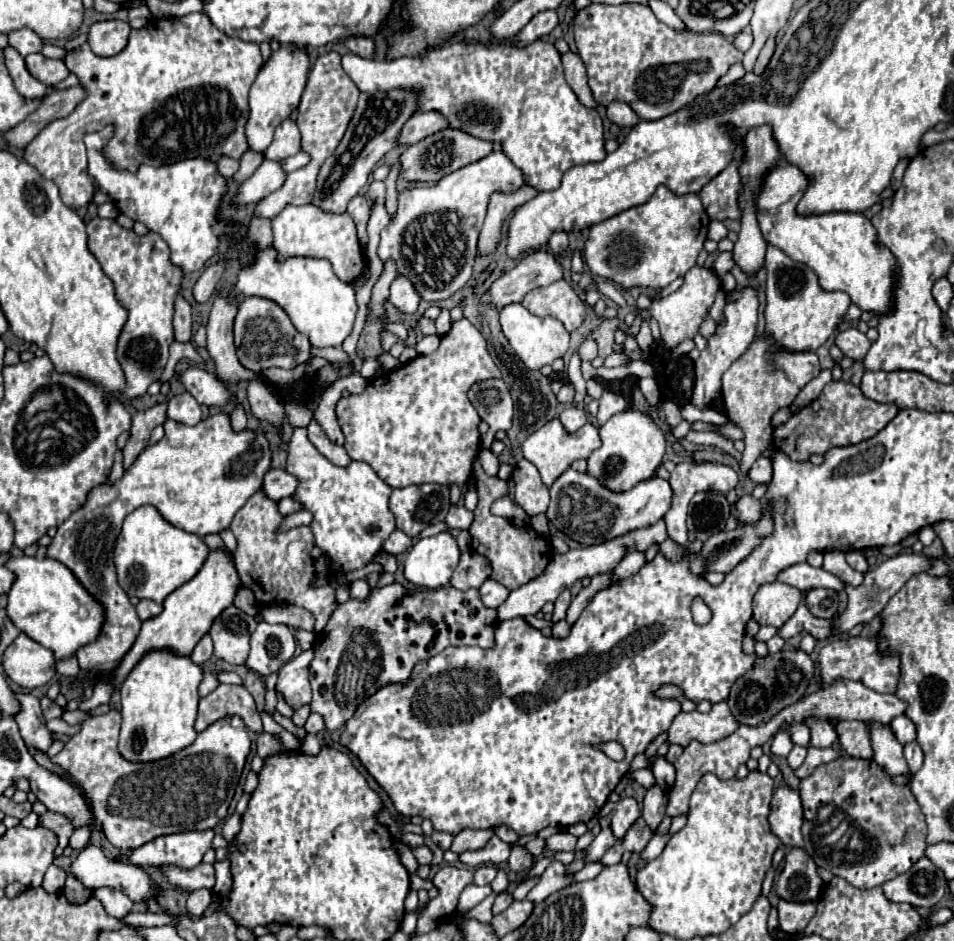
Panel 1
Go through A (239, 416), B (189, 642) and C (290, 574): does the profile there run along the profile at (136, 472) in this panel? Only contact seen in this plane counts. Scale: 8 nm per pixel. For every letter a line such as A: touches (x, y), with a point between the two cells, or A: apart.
A: touches (233, 427)
B: touches (127, 652)
C: touches (243, 505)

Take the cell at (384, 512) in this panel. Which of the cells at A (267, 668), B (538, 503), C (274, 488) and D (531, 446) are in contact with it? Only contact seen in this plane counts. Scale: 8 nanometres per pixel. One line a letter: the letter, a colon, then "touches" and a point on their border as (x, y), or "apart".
A: apart
B: apart
C: touches (295, 477)
D: apart

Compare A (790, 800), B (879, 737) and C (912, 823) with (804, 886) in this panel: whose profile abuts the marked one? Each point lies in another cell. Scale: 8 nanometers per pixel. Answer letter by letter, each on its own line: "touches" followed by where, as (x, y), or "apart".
A: touches (794, 846)
B: apart
C: touches (810, 856)

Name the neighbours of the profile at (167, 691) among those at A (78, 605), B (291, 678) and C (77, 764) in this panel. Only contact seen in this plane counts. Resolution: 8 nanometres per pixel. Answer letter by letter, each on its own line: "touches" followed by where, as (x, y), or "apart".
A: apart
B: apart
C: touches (146, 761)

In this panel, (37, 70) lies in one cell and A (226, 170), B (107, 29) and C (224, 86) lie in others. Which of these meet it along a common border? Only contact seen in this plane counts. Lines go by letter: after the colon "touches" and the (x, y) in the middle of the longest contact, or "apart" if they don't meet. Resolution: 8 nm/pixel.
A: apart
B: apart
C: touches (66, 66)

